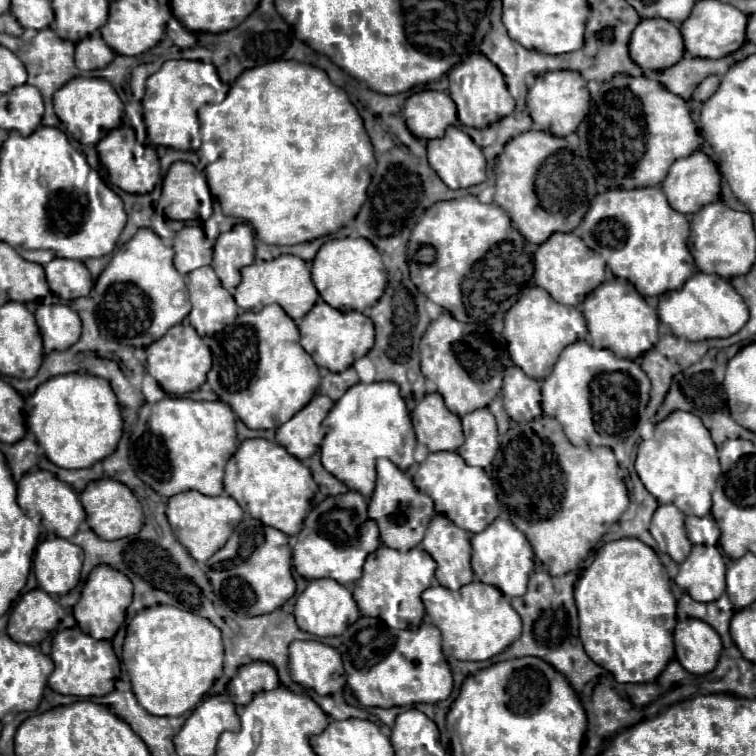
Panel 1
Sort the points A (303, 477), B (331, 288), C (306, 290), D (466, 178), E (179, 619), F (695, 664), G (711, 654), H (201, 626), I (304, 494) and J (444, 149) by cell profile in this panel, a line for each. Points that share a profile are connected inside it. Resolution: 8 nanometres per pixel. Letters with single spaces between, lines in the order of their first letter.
A I
B
C
D J
E H
F G

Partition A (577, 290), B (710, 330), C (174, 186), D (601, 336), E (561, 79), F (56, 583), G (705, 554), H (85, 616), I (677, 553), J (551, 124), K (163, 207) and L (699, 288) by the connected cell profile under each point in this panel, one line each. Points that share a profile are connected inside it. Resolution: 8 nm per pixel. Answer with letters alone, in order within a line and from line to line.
A
B L
C K
D
E J
F
G
H
I

